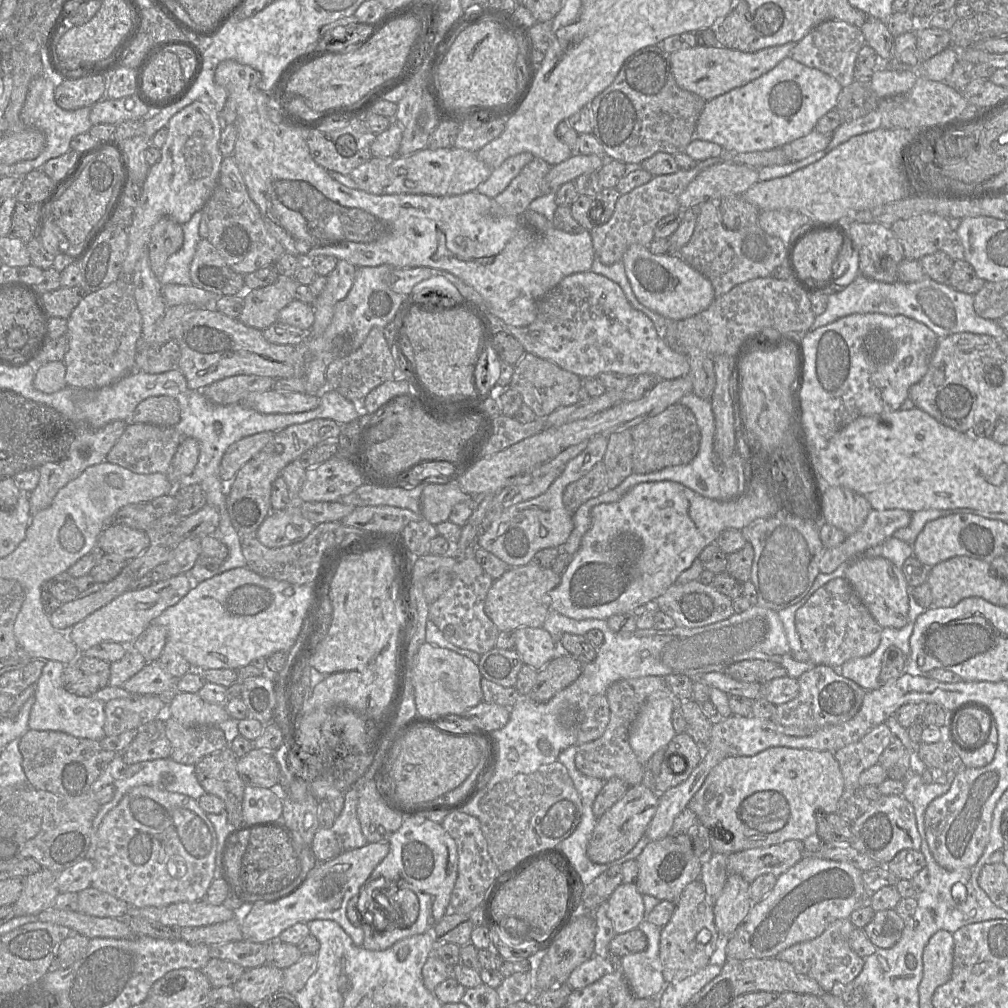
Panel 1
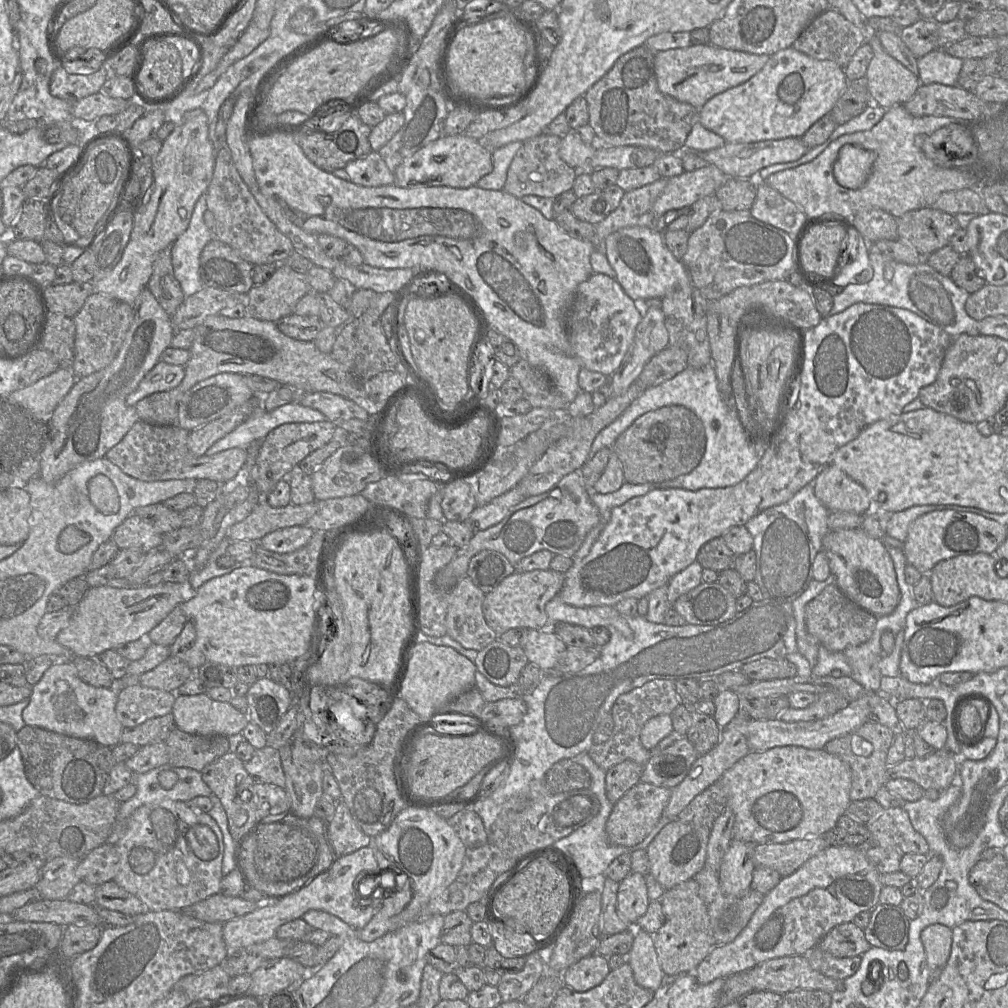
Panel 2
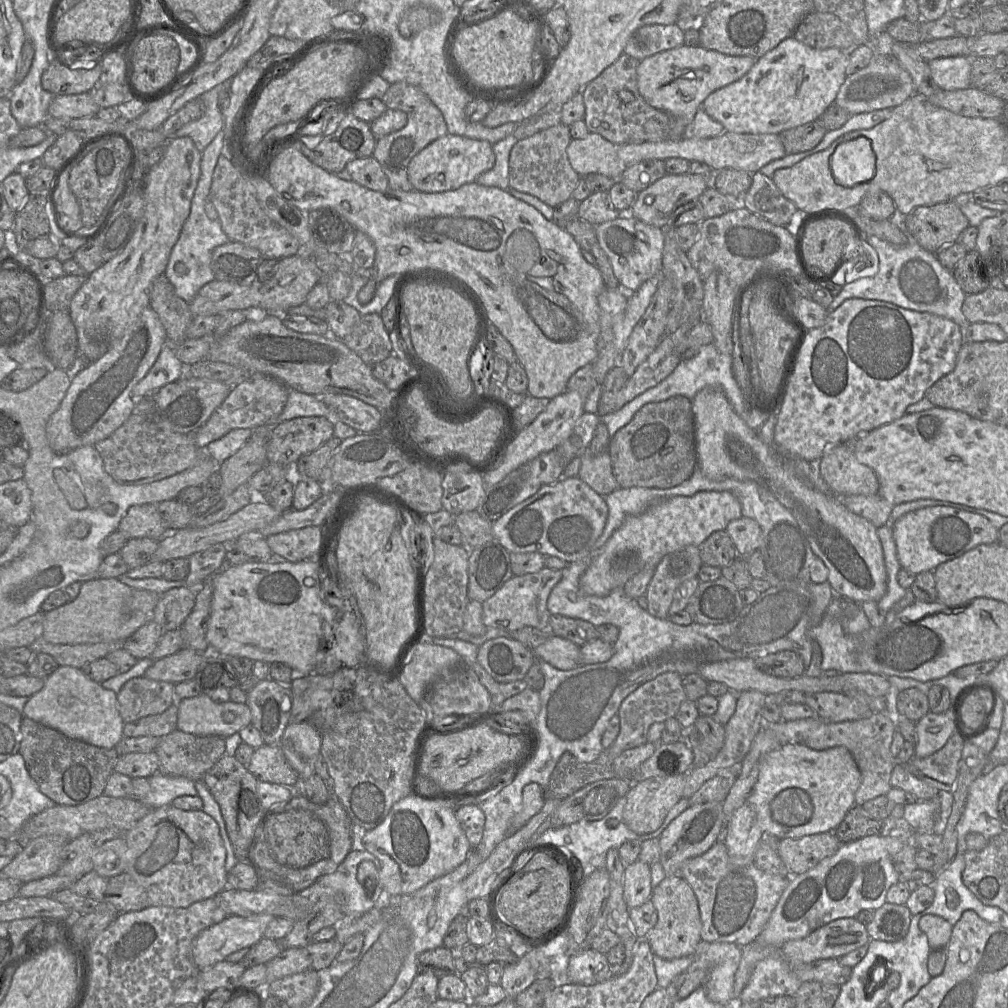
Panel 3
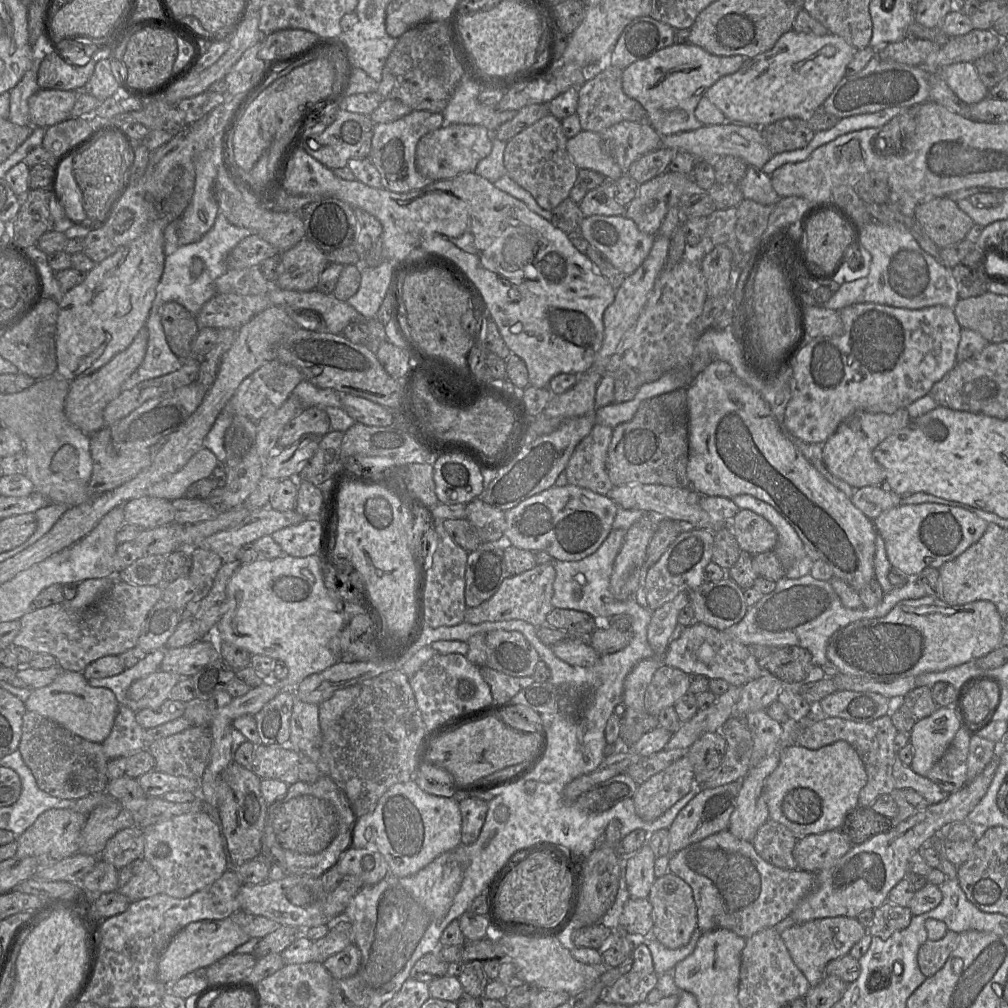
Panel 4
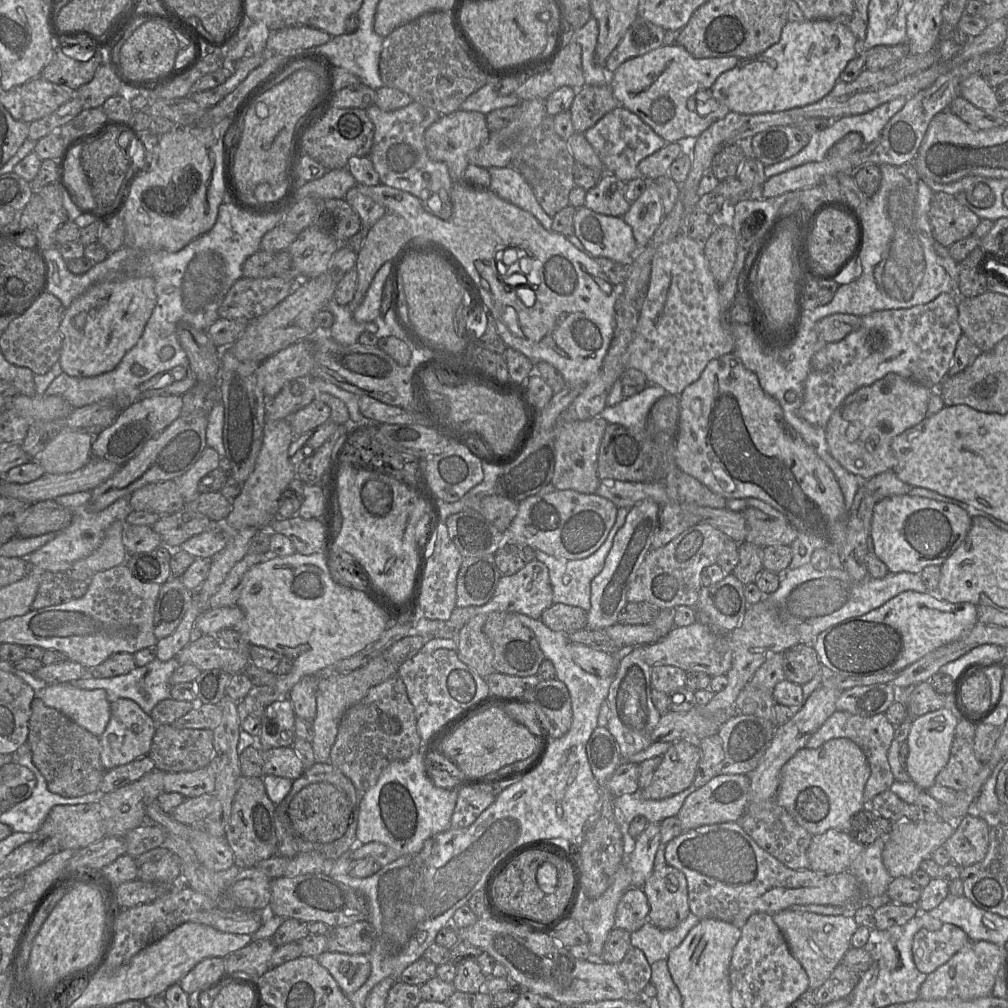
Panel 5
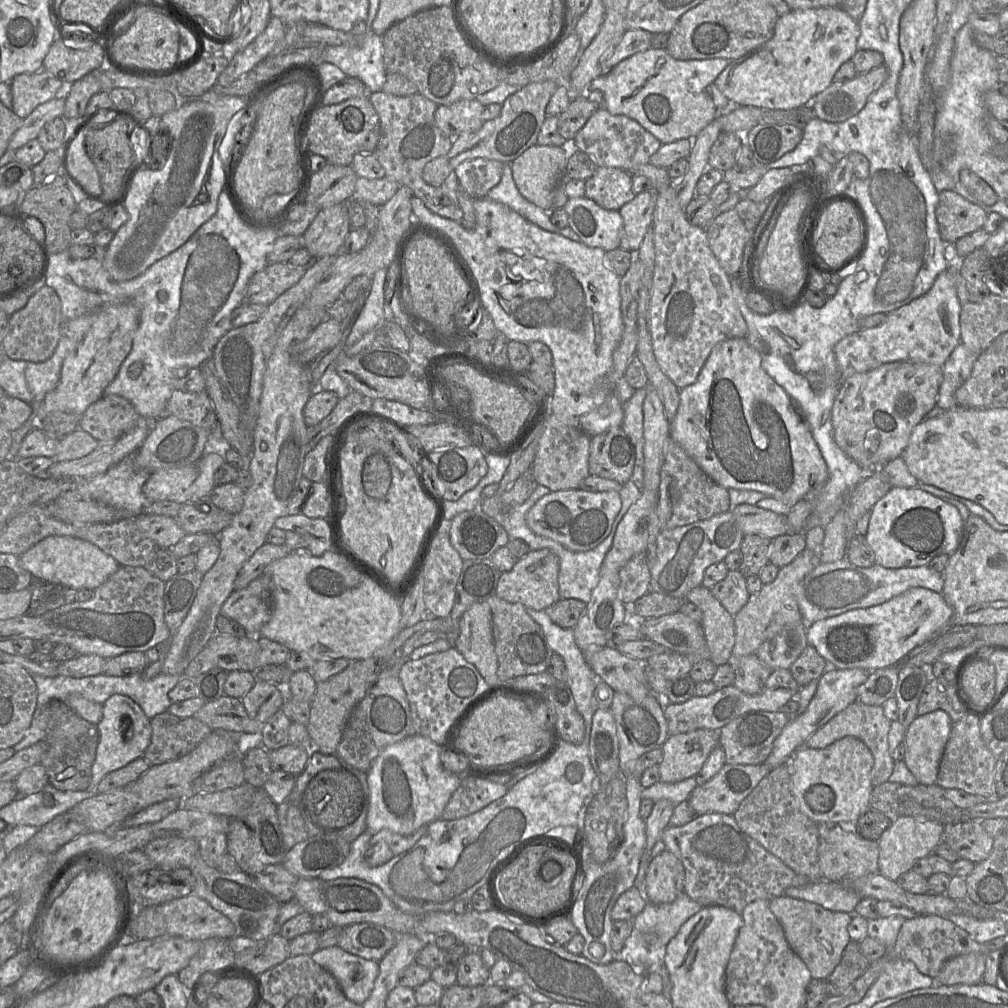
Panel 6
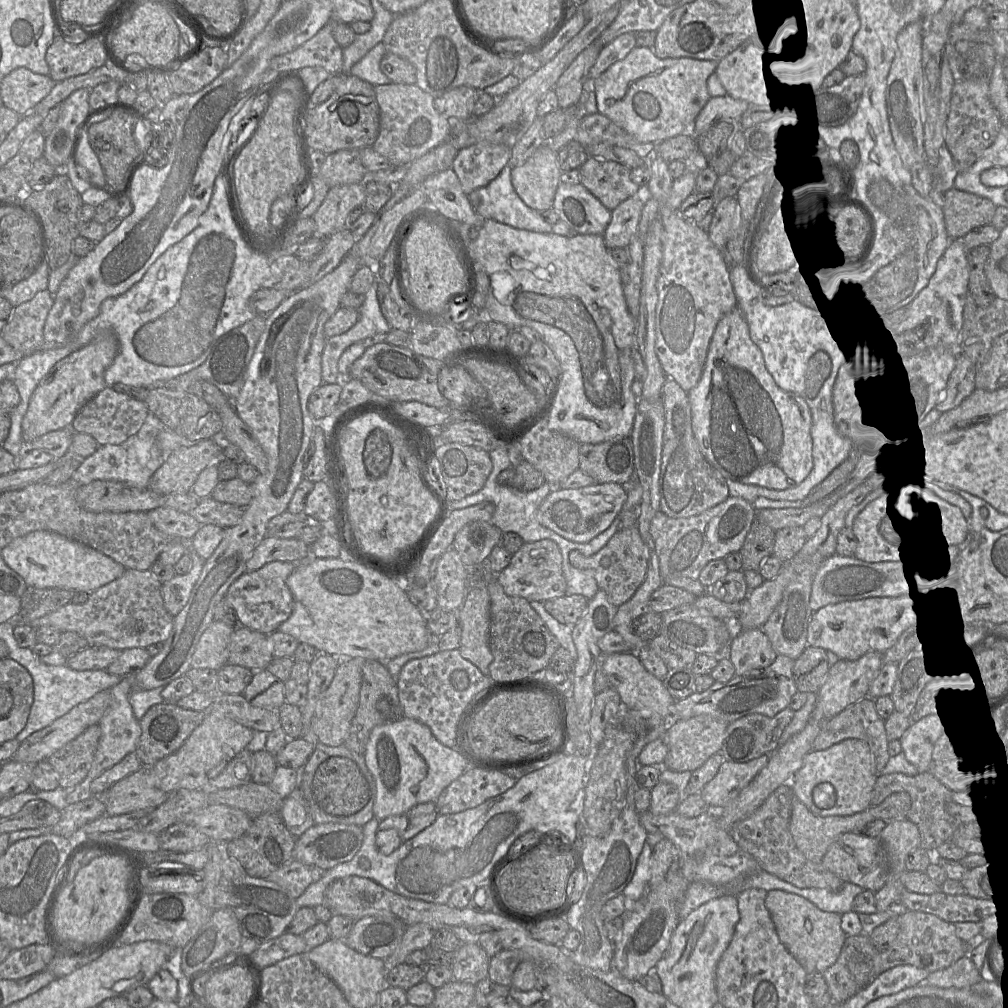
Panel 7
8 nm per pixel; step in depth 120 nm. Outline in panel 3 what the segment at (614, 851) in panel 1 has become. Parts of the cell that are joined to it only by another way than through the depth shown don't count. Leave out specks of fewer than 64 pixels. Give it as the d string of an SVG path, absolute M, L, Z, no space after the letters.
M677 774L633 783L626 795L624 823L639 835L658 829L669 810L682 798L686 780L686 774Z

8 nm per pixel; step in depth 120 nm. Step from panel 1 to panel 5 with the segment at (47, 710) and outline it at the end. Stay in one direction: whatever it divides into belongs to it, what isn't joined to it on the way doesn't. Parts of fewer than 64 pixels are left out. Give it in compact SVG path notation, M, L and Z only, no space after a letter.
M69 682L47 684L37 697L98 738L111 716L111 705L103 689L84 690Z

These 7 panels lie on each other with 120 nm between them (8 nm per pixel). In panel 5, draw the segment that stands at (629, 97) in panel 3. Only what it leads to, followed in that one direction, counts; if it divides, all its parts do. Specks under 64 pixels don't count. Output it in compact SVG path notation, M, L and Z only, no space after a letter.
M584 85L575 89L576 95L570 107L575 133L584 133L594 126L604 115L621 107L610 85Z

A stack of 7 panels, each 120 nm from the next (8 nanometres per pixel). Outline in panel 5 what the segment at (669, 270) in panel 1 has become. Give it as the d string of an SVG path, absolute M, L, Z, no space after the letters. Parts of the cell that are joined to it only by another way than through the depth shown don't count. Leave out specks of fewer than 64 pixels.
M585 206L576 208L574 235L592 257L605 257L621 264L629 264L638 251L631 226L622 217L596 213Z

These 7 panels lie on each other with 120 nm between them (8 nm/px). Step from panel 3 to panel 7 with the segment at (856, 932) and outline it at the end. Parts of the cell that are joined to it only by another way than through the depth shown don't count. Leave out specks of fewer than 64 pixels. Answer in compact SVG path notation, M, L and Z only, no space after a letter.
M778 889L767 891L765 906L772 918L780 941L807 973L823 973L836 962L847 937L841 928L840 914L822 911L806 898Z

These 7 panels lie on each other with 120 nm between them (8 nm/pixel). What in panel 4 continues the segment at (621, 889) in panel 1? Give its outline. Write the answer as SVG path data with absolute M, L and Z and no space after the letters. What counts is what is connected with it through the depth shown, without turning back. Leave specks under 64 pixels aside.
M646 843L637 852L624 858L625 879L630 898L647 898L656 877L656 856Z

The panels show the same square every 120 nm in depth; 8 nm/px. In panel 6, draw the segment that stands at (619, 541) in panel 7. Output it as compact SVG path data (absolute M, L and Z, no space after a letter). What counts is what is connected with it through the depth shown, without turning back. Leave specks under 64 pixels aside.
M645 552L631 558L619 571L619 598L628 607L648 593L650 571Z

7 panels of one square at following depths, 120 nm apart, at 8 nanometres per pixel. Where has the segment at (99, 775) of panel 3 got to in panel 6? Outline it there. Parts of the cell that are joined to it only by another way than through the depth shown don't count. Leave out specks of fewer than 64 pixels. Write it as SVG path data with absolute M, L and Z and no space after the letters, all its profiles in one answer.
M51 700L46 706L46 750L40 764L46 769L49 784L60 791L85 791L92 777L99 732L96 725L87 722L72 711L63 701Z

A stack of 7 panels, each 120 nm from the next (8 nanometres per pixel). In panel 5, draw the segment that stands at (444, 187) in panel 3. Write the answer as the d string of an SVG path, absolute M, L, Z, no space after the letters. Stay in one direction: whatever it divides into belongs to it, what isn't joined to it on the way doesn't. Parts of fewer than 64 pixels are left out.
M459 109L448 115L441 115L437 121L431 124L424 133L424 141L428 157L445 163L453 182L464 182L463 174L470 164L468 153L486 144L489 136L485 114Z

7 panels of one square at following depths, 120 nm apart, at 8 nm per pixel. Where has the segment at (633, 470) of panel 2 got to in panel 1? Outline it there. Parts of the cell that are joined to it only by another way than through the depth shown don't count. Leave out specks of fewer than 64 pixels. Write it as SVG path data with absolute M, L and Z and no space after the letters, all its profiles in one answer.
M679 403L630 430L633 440L633 473L636 474L647 474L671 466L688 464L699 451L701 433L696 419L688 408Z

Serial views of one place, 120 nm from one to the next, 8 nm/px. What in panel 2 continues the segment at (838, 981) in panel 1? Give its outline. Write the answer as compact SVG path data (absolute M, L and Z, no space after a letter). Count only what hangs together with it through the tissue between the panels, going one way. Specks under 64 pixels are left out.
M818 946L804 954L811 967L823 975L843 981L854 975L860 967L862 956L838 958L821 950Z

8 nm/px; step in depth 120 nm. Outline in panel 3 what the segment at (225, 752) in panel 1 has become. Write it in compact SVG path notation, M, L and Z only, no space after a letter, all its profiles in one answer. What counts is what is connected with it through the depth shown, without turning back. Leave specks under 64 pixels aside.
M235 756L222 758L203 777L203 783L210 790L220 806L226 829L239 861L245 861L247 845L254 833L256 824L265 811L257 791L258 780L241 764Z

